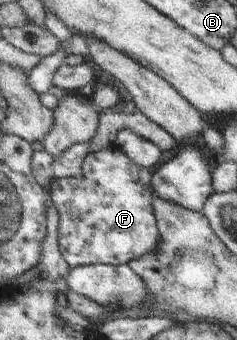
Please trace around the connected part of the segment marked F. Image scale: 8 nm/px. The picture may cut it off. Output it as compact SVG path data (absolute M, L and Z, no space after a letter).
M115 144L110 149L89 153L84 159L83 178L56 178L49 186L53 206L59 214L59 248L71 267L90 265L118 266L128 264L158 250L162 234L159 233L158 218L154 214L150 176Z

